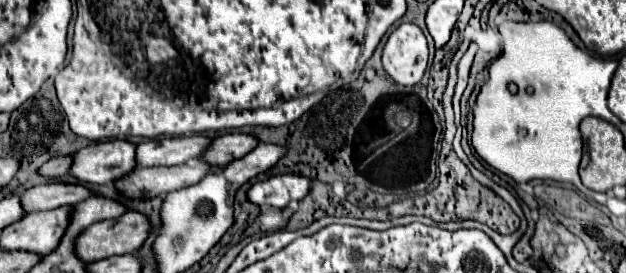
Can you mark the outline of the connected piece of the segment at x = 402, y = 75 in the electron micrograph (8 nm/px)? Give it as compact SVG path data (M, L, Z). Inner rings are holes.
M400 24L382 48L382 66L388 76L402 86L414 86L422 80L428 64L426 36L416 24Z

